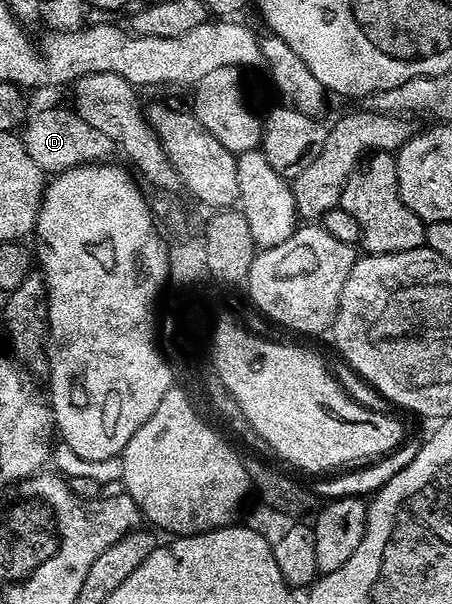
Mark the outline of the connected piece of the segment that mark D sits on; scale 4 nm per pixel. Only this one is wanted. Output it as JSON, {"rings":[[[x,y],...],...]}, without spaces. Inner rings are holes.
{"rings":[[[44,108],[41,112],[34,111],[27,117],[22,128],[22,139],[26,154],[34,158],[34,162],[46,174],[59,174],[79,168],[82,164],[95,164],[107,161],[108,155],[114,152],[114,145],[102,130],[94,130],[90,122],[82,122],[75,111],[64,108]]]}

